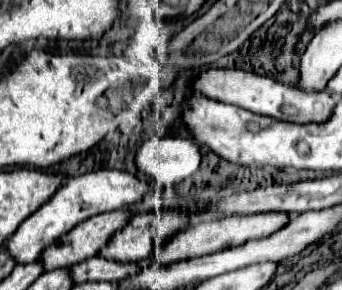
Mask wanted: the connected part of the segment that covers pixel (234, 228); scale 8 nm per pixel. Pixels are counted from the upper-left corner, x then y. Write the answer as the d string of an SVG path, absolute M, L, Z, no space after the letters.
M258 212L258 214L238 214L238 216L224 216L218 220L200 220L192 226L188 226L186 230L174 234L166 246L158 246L154 252L154 260L162 266L168 266L172 262L180 262L180 260L188 260L194 256L206 256L206 254L214 254L238 244L244 244L246 240L254 240L254 238L266 238L274 232L278 232L280 228L284 228L290 222L290 214L288 212Z

